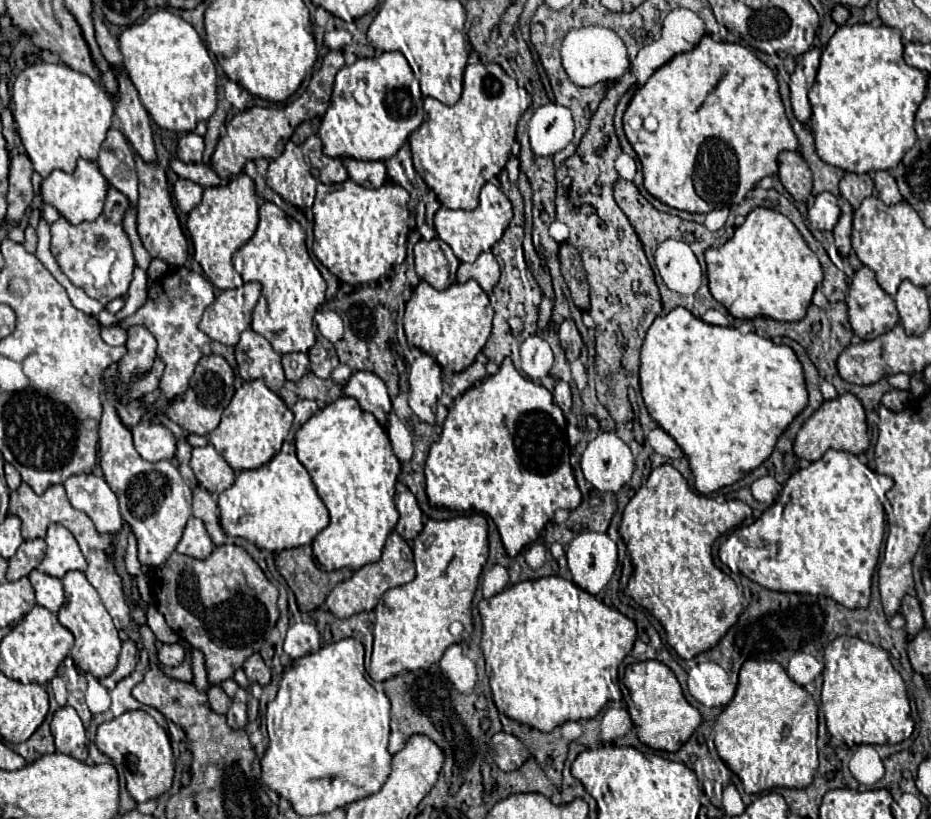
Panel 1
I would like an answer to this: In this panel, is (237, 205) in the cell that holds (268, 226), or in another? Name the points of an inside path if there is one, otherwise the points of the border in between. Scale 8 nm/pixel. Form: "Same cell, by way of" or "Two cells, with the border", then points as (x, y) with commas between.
Two cells, with the border (244, 283), (241, 275), (233, 266), (232, 257), (257, 231), (259, 223), (258, 211), (261, 202)

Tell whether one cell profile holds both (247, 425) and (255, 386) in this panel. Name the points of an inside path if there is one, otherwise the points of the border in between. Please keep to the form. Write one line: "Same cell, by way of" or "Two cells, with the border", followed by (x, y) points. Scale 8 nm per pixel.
Same cell, by way of (253, 405)

